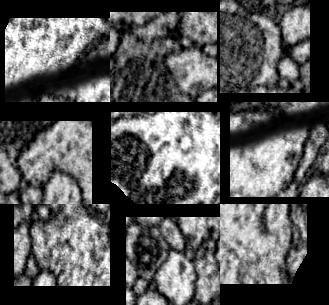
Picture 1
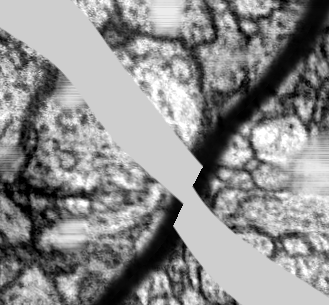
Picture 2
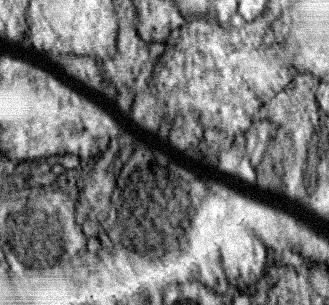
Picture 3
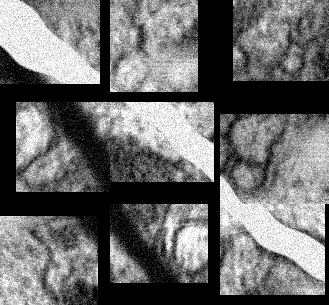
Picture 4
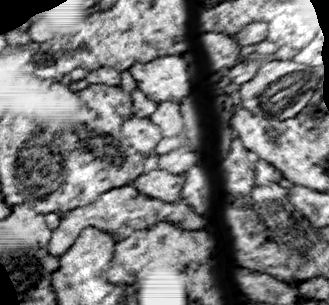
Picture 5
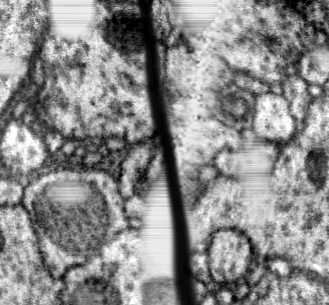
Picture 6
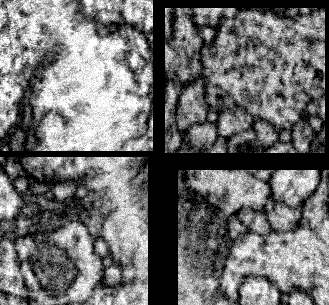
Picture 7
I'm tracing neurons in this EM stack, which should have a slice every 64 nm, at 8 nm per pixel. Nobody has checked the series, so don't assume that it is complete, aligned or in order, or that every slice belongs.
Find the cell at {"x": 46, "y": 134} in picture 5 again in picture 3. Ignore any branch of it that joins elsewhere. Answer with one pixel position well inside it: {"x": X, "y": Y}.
{"x": 226, "y": 76}

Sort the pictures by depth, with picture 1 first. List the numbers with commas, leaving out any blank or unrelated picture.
1, 6, 3, 7, 2, 4, 5

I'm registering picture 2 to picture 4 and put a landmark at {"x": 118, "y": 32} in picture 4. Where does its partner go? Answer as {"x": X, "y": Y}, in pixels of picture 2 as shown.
{"x": 224, "y": 76}

